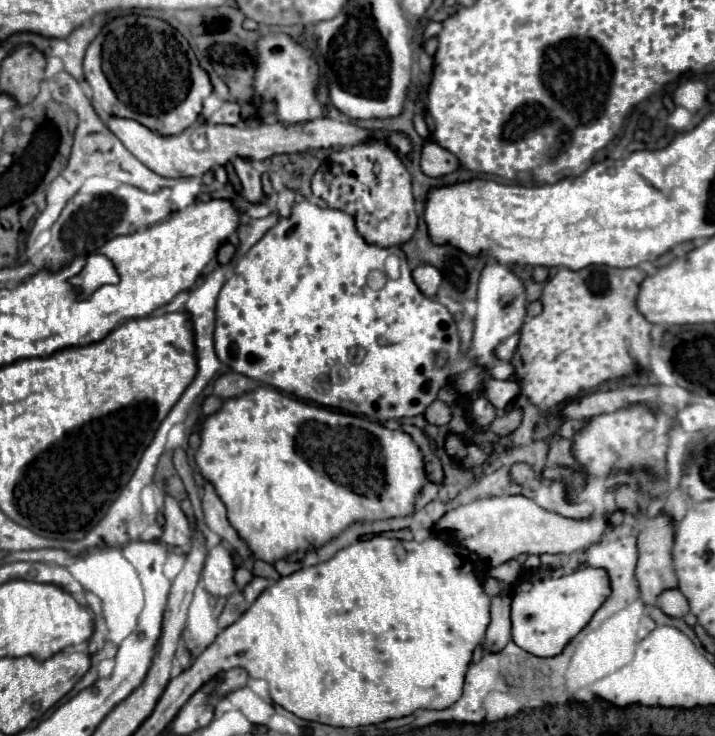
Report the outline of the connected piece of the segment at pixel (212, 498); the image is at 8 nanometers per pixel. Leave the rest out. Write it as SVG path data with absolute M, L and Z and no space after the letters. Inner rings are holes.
M206 482L206 486L204 486L202 510L204 510L204 522L206 522L206 526L212 532L216 532L222 540L226 540L242 558L248 558L250 556L250 548L238 536L238 532L230 526L230 522L226 518L226 508L224 508L222 500L216 496L216 492L214 492L214 488L212 488L210 482Z

